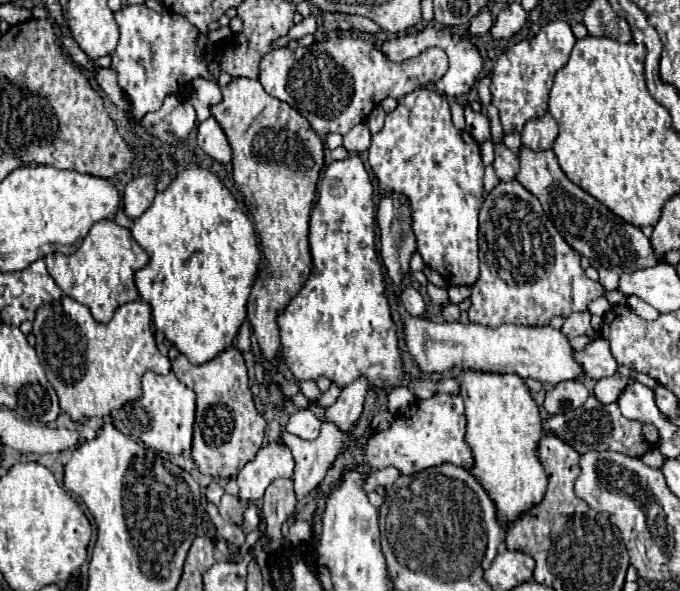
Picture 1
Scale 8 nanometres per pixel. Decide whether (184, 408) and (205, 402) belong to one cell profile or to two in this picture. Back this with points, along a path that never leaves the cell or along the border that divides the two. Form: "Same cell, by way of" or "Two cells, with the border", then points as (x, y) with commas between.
Two cells, with the border (171, 371), (178, 380), (185, 383), (187, 388), (191, 388), (195, 392), (195, 422), (191, 453), (188, 455)

